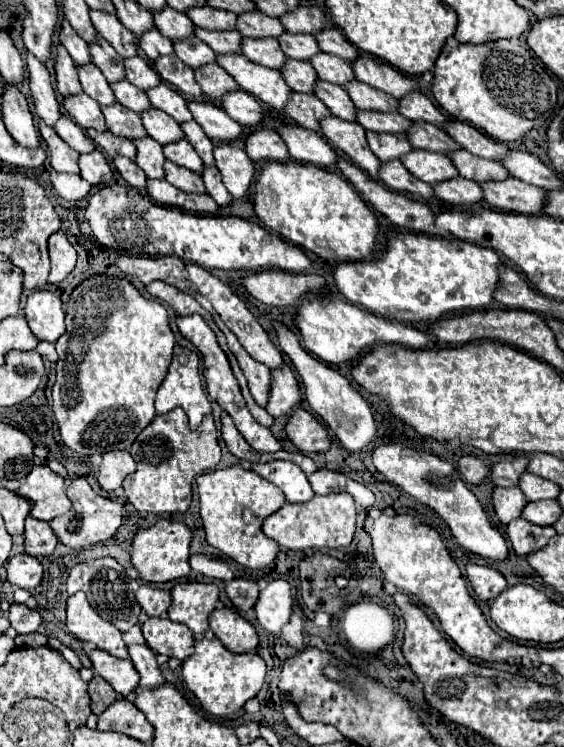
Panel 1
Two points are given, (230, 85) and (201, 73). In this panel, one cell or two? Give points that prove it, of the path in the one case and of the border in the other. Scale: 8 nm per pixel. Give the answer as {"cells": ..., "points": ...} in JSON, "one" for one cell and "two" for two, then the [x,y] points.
{"cells":"one","points":[[217,73]]}

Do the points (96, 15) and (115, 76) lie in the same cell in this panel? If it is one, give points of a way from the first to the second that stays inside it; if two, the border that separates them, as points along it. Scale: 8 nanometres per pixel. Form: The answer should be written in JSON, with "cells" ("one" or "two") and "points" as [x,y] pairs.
{"cells":"two","points":[[99,35],[104,40],[107,40],[112,45],[112,48],[125,59]]}

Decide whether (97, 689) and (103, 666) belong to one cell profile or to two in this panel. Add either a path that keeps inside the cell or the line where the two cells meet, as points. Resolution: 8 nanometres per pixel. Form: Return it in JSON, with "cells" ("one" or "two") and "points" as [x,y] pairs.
{"cells":"two","points":[[95,675],[104,678],[104,680],[106,680],[106,682],[108,682],[108,684],[110,684],[112,688],[114,688],[119,697]]}

